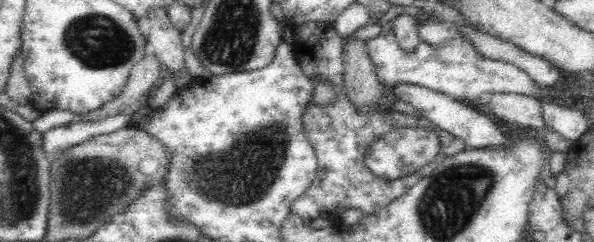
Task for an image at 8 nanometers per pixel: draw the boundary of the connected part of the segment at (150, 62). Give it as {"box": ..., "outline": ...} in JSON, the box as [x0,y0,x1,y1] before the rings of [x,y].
{"box":[89,49,165,121],"outline":[[[149,49],[147,55],[133,67],[133,71],[129,75],[129,81],[127,81],[125,89],[119,93],[119,97],[115,97],[115,101],[111,101],[111,103],[105,103],[103,109],[91,113],[89,119],[101,121],[109,115],[119,113],[119,109],[125,109],[127,105],[135,103],[139,97],[143,97],[151,89],[157,89],[163,79],[165,79],[163,65],[161,65],[157,53]]]}

